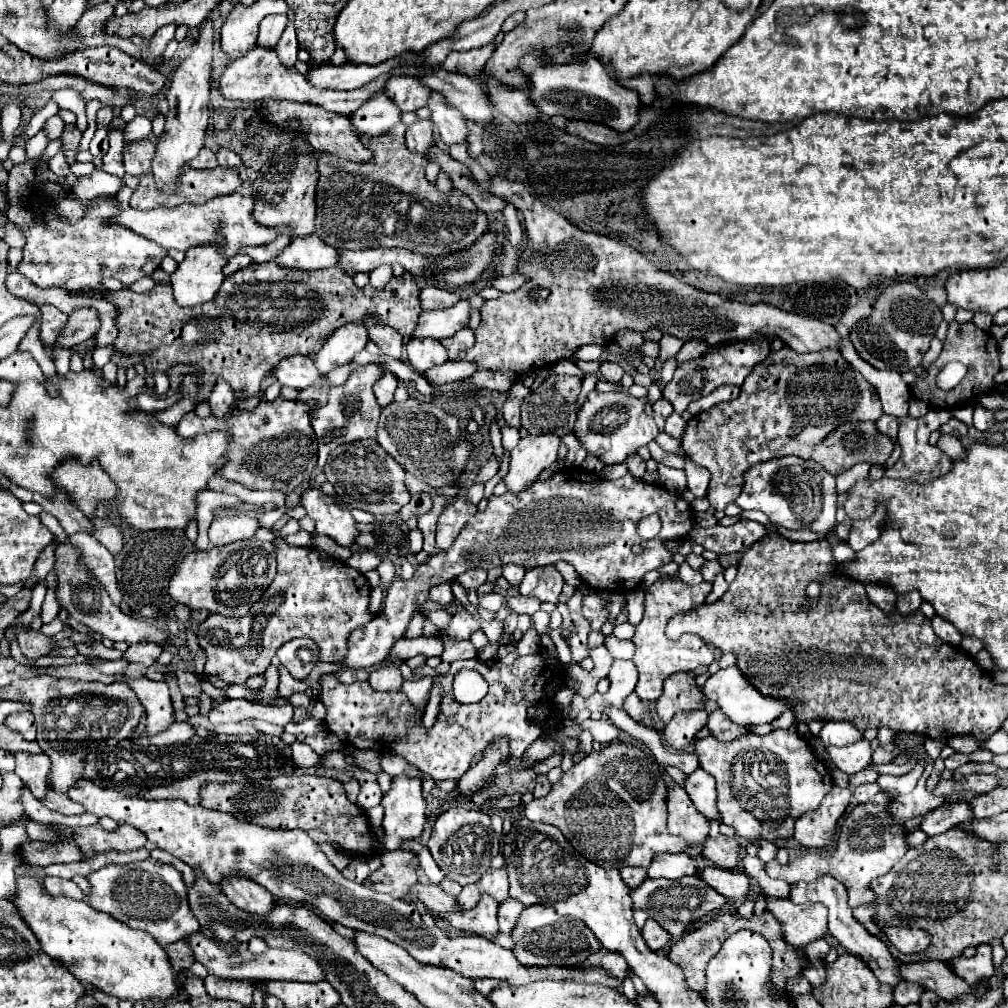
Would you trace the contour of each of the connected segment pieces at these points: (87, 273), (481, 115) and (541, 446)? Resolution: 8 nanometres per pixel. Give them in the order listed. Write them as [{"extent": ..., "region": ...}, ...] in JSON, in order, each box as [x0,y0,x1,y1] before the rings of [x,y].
[{"extent":[18,196,168,294],"region":[[[36,196],[32,208],[38,218],[28,230],[24,230],[26,246],[18,272],[40,288],[62,288],[70,294],[88,294],[96,290],[98,284],[108,276],[130,286],[138,278],[150,276],[160,266],[160,260],[168,254],[154,242],[126,228],[102,224],[104,218],[120,212],[116,206],[118,200],[114,196],[104,196],[102,202],[94,206],[78,224],[60,222],[56,218],[54,204],[56,200]]]},{"extent":[418,70,492,122],"region":[[[438,70],[438,74],[426,74],[426,78],[418,80],[432,92],[440,92],[446,98],[446,102],[458,108],[466,118],[478,122],[492,120],[492,106],[488,104],[484,86],[476,84],[472,78]]]},{"extent":[504,434,560,492],"region":[[[530,434],[522,438],[510,452],[510,470],[504,478],[508,490],[520,492],[528,488],[544,468],[552,466],[558,458],[560,442],[560,436],[554,434]]]}]

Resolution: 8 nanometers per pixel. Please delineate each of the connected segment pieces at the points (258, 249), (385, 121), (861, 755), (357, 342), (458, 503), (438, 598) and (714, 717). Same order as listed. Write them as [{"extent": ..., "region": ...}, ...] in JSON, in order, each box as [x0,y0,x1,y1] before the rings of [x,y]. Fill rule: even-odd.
[{"extent":[240,234,290,262],"region":[[[282,234],[282,238],[276,238],[274,242],[268,242],[266,246],[246,246],[240,250],[240,254],[248,254],[254,262],[268,262],[278,256],[278,252],[290,244],[290,238]]]},{"extent":[352,94,402,136],"region":[[[374,94],[370,102],[364,102],[352,116],[354,128],[366,136],[388,134],[396,122],[402,120],[398,106],[386,98],[386,94]]]},{"extent":[828,740,872,774],"region":[[[860,740],[860,742],[854,742],[850,746],[844,746],[844,748],[830,746],[828,756],[846,774],[856,774],[872,762],[870,760],[872,752],[870,752],[870,742],[868,740]]]},{"extent":[314,324,368,374],"region":[[[346,324],[334,330],[334,334],[324,342],[322,350],[314,356],[314,364],[320,374],[328,374],[338,366],[346,366],[354,356],[364,350],[368,342],[368,332],[362,324]]]},{"extent":[436,490,476,546],"region":[[[460,490],[456,494],[456,500],[452,506],[442,512],[438,520],[438,530],[436,530],[436,546],[450,546],[458,532],[464,528],[470,516],[476,514],[476,506],[466,500],[466,492]]]},{"extent":[430,582,454,604],"region":[[[444,582],[444,584],[438,584],[438,586],[430,588],[430,600],[434,600],[434,602],[446,604],[452,598],[454,598],[454,594],[452,594],[452,582]]]},{"extent":[706,710,746,742],"region":[[[720,710],[708,714],[708,720],[706,720],[706,728],[710,730],[710,734],[722,742],[728,742],[728,740],[734,740],[738,738],[740,734],[746,732],[744,726],[738,726],[734,722],[730,722]]]}]

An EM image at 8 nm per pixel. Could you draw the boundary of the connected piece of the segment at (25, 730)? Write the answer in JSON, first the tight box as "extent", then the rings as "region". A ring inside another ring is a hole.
{"extent":[4,712,36,740],"region":[[[26,712],[26,714],[12,714],[10,718],[6,718],[4,724],[6,724],[10,730],[20,732],[26,740],[34,740],[34,738],[36,738],[36,724],[34,724],[32,712]]]}

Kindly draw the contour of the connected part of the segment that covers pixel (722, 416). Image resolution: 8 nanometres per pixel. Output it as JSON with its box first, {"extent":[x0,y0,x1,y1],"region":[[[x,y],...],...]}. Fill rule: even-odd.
{"extent":[682,346,882,510],"region":[[[782,346],[778,352],[770,352],[764,362],[754,366],[742,384],[742,392],[736,400],[720,402],[706,412],[692,416],[686,424],[686,432],[682,436],[682,450],[686,456],[706,468],[710,472],[708,500],[714,510],[724,510],[730,502],[734,502],[742,490],[744,478],[742,474],[756,462],[782,458],[782,456],[798,456],[808,460],[812,454],[812,446],[822,442],[826,434],[842,422],[876,422],[882,416],[882,404],[878,392],[870,382],[862,378],[836,348],[818,350],[810,354],[798,354],[788,346]]]}

